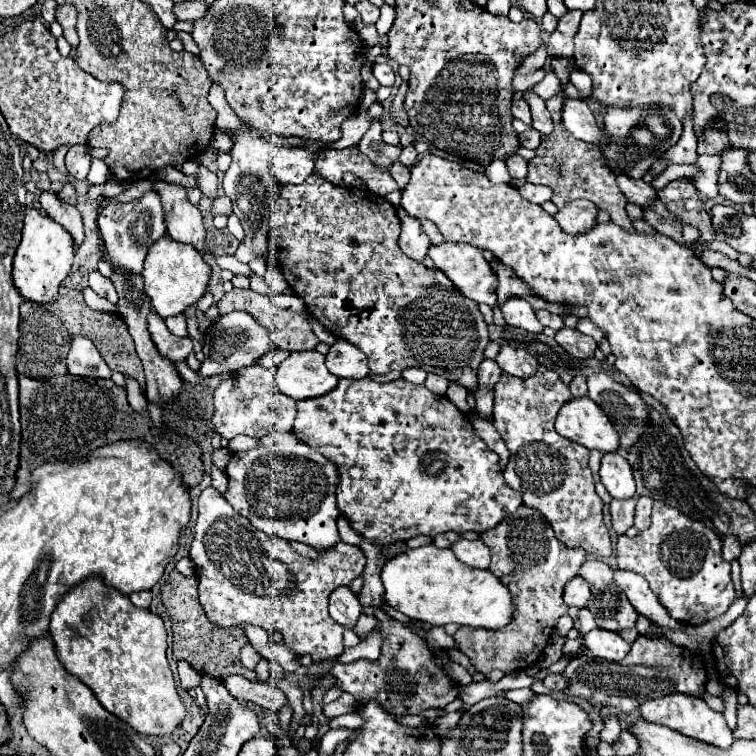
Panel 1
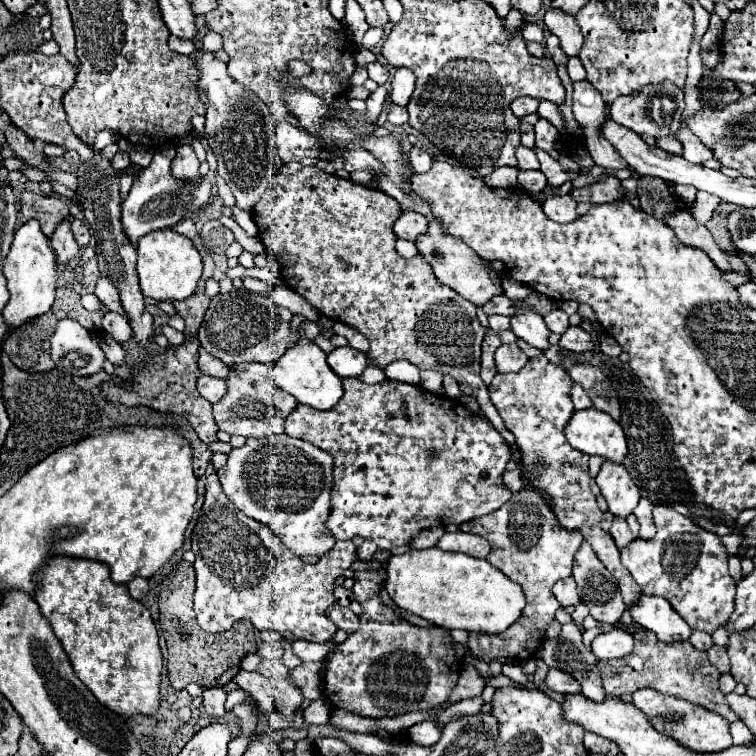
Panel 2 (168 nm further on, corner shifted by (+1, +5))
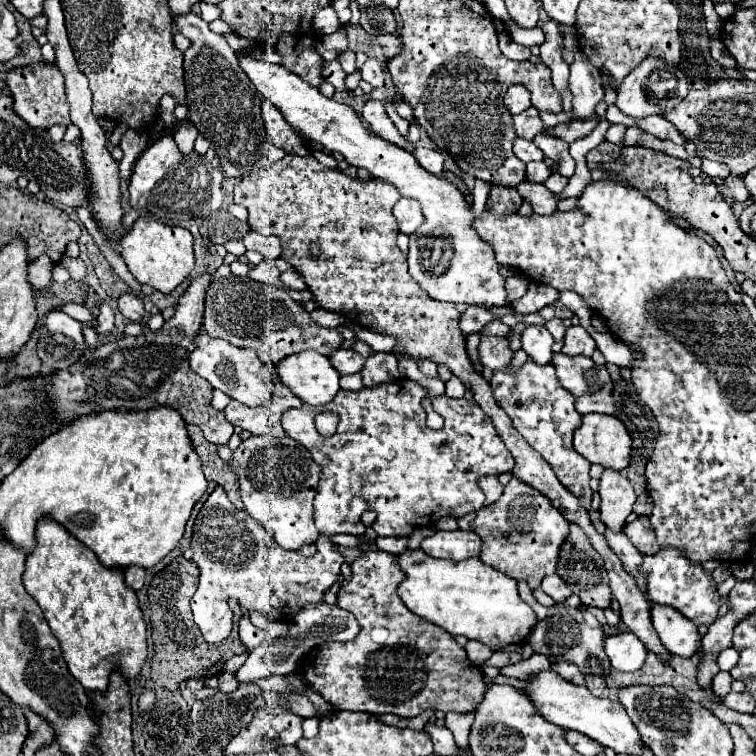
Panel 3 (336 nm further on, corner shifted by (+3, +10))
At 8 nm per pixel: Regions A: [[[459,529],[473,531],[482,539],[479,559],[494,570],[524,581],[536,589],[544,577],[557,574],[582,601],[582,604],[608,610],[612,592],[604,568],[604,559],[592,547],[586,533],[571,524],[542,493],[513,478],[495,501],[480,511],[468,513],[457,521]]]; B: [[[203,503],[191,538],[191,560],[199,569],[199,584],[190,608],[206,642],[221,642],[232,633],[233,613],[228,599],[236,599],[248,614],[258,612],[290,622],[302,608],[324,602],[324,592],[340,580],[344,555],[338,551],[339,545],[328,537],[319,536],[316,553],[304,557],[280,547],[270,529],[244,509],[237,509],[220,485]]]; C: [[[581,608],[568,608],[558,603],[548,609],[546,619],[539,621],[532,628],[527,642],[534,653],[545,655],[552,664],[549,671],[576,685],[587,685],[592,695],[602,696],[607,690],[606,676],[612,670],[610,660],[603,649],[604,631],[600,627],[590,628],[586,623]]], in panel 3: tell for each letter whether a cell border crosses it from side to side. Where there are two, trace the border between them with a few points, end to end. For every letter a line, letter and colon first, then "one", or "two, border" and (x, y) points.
A: two, border (570, 523), (568, 534), (559, 552), (556, 573)
B: one
C: two, border (552, 664), (558, 660), (569, 660), (581, 672), (585, 684)

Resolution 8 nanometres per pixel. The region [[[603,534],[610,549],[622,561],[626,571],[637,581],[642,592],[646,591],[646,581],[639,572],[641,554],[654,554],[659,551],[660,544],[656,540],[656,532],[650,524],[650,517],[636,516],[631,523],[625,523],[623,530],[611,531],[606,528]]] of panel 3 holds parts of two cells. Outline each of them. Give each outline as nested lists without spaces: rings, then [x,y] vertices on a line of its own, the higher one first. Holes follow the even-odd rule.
[[[636,516],[634,521],[624,524],[623,530],[641,554],[654,554],[659,551],[661,546],[656,540],[656,532],[650,524],[650,517]]]
[[[606,528],[605,531],[606,532],[603,535],[606,536],[608,546],[616,553],[620,561],[622,561],[626,571],[628,571],[631,577],[634,577],[634,580],[637,581],[641,591],[645,592],[646,581],[643,580],[643,575],[639,572],[641,553],[638,552],[638,549],[630,542],[630,538],[627,537],[624,530],[611,531],[610,528]]]

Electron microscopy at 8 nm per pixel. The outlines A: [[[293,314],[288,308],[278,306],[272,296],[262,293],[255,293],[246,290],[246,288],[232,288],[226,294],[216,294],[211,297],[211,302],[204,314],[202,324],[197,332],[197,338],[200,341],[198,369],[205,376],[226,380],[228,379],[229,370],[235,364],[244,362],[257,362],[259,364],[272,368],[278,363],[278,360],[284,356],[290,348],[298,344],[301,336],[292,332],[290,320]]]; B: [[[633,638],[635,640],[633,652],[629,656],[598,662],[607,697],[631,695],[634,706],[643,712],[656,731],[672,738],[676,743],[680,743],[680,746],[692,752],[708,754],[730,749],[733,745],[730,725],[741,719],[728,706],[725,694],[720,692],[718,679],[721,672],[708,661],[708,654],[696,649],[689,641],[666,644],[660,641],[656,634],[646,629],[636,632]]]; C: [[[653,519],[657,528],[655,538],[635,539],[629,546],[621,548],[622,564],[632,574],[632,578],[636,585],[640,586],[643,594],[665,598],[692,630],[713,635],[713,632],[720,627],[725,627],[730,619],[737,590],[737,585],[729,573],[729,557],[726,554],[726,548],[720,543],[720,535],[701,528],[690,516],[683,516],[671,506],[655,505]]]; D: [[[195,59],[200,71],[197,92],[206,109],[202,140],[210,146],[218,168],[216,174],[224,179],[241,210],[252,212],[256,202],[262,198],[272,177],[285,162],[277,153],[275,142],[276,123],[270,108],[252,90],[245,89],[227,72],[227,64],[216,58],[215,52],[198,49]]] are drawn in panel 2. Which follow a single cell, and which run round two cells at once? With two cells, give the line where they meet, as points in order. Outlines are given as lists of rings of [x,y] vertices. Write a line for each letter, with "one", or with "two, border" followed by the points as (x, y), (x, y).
A: two, border (201, 347), (212, 353), (229, 367)
B: two, border (630, 694), (638, 688), (649, 687), (661, 693), (687, 699), (715, 711), (731, 722)
C: one
D: one

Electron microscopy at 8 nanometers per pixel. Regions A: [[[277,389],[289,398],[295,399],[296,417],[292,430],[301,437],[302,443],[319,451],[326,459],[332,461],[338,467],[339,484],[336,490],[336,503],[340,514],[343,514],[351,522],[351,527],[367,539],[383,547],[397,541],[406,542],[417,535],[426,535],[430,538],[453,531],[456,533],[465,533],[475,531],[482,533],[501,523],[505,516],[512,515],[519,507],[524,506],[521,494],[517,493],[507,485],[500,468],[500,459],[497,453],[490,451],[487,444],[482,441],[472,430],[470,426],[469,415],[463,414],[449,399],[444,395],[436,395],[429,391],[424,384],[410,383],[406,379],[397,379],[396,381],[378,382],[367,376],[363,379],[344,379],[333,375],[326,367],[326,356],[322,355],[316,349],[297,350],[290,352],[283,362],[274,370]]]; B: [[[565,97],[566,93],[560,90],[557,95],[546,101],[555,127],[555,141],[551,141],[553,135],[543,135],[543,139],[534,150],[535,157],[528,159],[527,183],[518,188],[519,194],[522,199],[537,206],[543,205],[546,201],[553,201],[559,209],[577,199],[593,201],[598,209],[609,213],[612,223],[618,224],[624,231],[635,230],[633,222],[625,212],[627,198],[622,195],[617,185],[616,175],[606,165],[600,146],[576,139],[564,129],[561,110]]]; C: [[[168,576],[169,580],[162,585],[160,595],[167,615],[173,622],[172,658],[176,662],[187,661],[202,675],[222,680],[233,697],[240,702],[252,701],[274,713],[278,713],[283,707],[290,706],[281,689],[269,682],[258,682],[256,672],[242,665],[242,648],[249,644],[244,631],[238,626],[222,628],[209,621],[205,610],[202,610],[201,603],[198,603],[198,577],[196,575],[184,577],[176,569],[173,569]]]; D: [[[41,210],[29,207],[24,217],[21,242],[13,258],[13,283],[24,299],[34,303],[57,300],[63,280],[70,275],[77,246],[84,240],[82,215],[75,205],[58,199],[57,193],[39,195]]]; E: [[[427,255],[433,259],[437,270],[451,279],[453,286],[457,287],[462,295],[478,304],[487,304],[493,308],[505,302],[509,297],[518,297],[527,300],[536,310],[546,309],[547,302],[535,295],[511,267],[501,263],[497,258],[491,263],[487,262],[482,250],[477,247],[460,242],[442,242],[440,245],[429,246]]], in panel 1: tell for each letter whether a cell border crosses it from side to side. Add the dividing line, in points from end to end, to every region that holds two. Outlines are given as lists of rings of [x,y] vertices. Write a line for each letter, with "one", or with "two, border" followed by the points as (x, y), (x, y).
A: two, border (339, 378), (334, 387), (327, 393), (295, 401)
B: two, border (527, 182), (545, 184), (552, 191), (551, 200)
C: two, border (223, 681), (229, 674), (233, 673), (240, 674), (245, 679), (256, 681)
D: two, border (41, 211), (60, 224), (70, 234), (76, 246)
E: two, border (490, 263), (497, 281), (495, 292), (499, 304)

